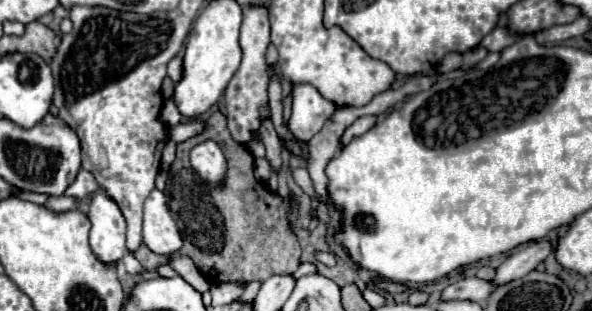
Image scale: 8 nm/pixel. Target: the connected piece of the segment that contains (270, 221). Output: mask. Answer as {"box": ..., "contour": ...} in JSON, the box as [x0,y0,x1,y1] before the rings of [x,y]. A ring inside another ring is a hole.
{"box":[166,111,300,283],"contour":[[[216,111],[206,119],[206,129],[202,135],[196,135],[184,143],[178,145],[176,149],[178,157],[170,169],[168,175],[168,183],[166,183],[166,195],[168,195],[168,205],[178,221],[184,245],[178,251],[178,255],[190,255],[190,259],[194,259],[196,267],[202,271],[202,275],[206,275],[212,283],[220,283],[220,281],[230,281],[230,283],[250,283],[250,281],[266,281],[270,275],[276,275],[278,271],[290,271],[294,273],[300,265],[300,245],[296,235],[290,231],[288,227],[288,211],[286,211],[286,203],[284,199],[280,199],[278,195],[270,193],[264,185],[260,185],[254,179],[254,157],[250,155],[250,151],[246,147],[242,147],[240,143],[236,143],[226,127],[226,117]],[[220,137],[220,149],[226,155],[228,161],[228,173],[226,173],[226,193],[224,197],[224,207],[214,205],[212,195],[208,199],[208,191],[204,187],[204,183],[200,179],[196,179],[190,163],[188,163],[188,153],[194,145],[198,145],[200,141],[208,141]]]}

